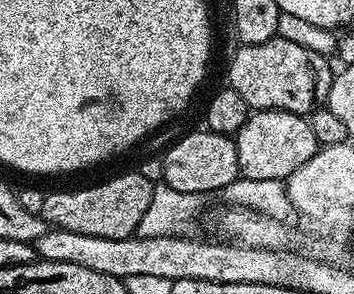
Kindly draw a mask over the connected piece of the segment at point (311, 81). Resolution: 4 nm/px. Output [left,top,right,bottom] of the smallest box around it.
[227,37,331,116]

